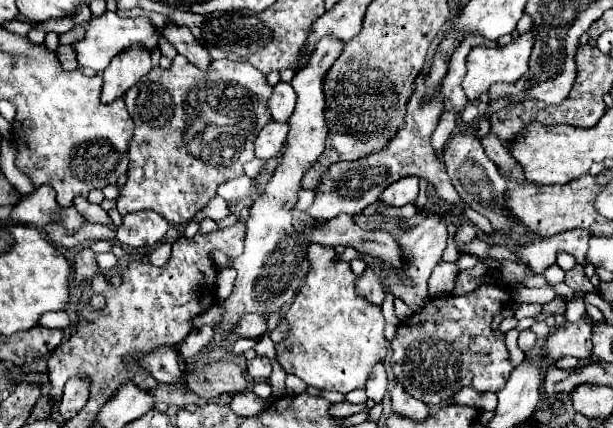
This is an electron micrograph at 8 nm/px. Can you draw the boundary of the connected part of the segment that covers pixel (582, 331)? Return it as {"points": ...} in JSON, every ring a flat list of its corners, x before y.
{"points":[[591,320,565,322,555,332,551,332,545,340,543,354,549,362,557,362,563,356,589,358,591,356]]}

